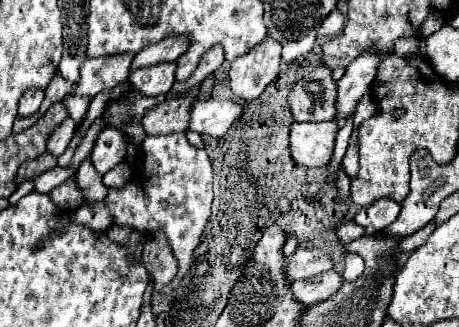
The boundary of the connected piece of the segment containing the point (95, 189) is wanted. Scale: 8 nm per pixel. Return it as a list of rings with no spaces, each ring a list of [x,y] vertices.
[[[89,156],[77,168],[77,184],[83,190],[85,202],[99,202],[107,196],[107,186],[101,182],[101,174],[97,174]]]

